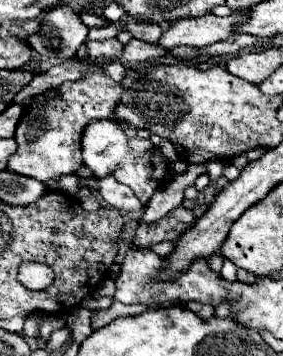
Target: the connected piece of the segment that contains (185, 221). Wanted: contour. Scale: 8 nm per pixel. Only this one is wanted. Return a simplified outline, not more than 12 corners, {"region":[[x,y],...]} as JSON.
{"region":[[177,207],[151,225],[141,223],[133,245],[177,241],[193,223],[193,211]]}

